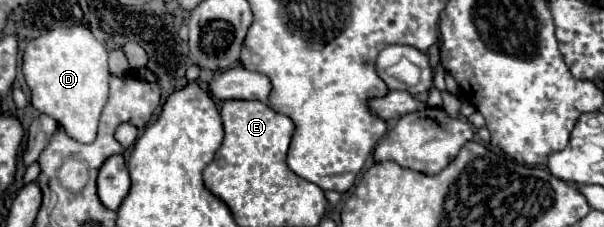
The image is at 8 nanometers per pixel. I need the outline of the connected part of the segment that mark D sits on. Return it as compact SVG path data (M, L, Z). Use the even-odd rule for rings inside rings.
M64 26L30 40L24 58L22 74L32 92L32 106L42 114L64 124L66 132L80 140L92 142L100 112L108 100L108 52L92 32L84 26Z

